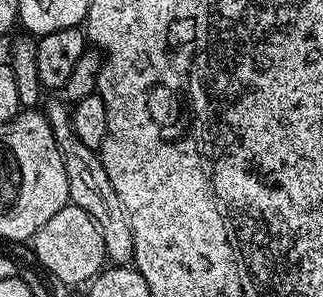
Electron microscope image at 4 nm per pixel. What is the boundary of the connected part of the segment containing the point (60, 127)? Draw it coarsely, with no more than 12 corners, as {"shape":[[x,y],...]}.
{"shape":[[63,100],[43,106],[66,167],[68,200],[127,265],[134,235],[99,152],[74,135]]}

